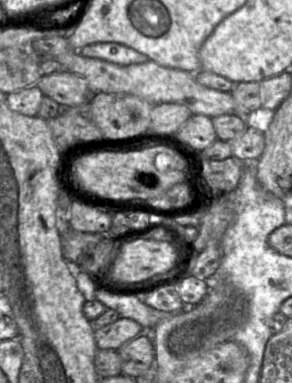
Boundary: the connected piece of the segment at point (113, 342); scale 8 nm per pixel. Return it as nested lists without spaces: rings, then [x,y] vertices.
[[[119,318],[98,330],[94,330],[94,338],[98,350],[118,350],[122,345],[142,333],[144,328],[135,320]]]

